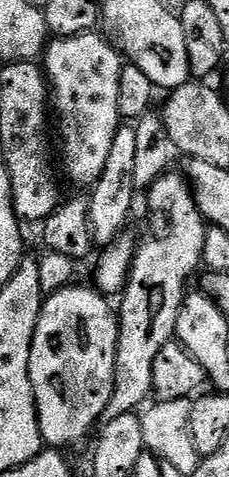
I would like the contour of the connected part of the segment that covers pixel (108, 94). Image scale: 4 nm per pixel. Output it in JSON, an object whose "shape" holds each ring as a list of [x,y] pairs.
{"shape":[[[97,32],[80,34],[79,36],[71,36],[70,38],[54,37],[46,45],[43,55],[43,71],[48,79],[48,85],[51,87],[51,110],[54,115],[57,113],[57,138],[61,141],[61,162],[65,165],[66,176],[77,186],[91,188],[100,180],[101,173],[103,172],[103,164],[107,164],[107,155],[111,152],[111,140],[115,140],[115,132],[118,126],[122,125],[123,119],[119,112],[119,76],[121,75],[122,65],[123,58],[117,47],[109,41],[108,37],[102,36]]]}

